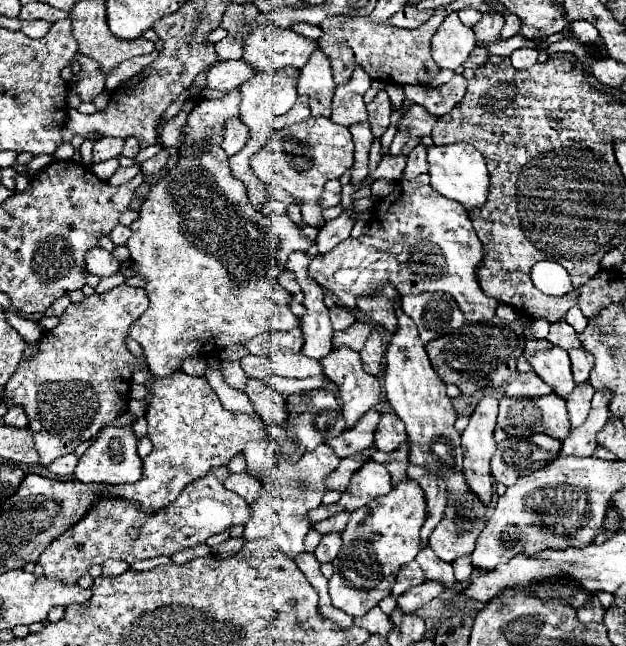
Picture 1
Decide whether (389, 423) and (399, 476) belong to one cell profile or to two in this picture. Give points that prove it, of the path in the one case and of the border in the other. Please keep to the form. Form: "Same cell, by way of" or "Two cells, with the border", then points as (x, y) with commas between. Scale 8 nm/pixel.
Two cells, with the border (377, 450), (386, 453), (393, 453), (393, 450), (396, 450), (400, 445), (408, 443)

